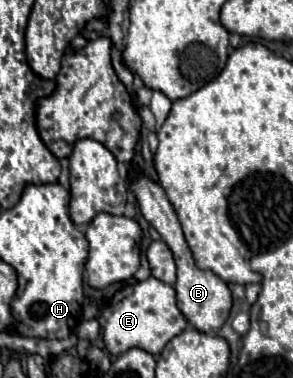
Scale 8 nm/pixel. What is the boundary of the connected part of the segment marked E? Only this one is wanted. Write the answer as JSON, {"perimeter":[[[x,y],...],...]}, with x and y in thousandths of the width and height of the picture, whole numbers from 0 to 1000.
{"perimeter":[[[512,730],[491,746],[464,746],[451,757],[423,757],[416,767],[403,767],[382,783],[382,794],[355,810],[334,852],[348,868],[362,921],[389,942],[437,931],[444,921],[485,921],[539,942],[560,910],[573,910],[587,889],[608,889],[642,857],[628,831],[601,810],[601,767],[580,751],[532,741],[526,730]]]}

